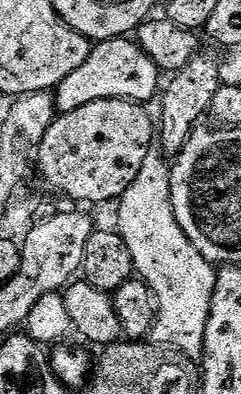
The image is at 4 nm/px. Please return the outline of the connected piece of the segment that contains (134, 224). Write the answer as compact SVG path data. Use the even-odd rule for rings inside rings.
M154 139L147 151L142 169L120 196L117 234L130 250L133 270L153 292L157 304L151 340L183 352L190 359L204 351L206 321L216 284L215 266L202 257L182 233L170 201L171 166L161 143Z

